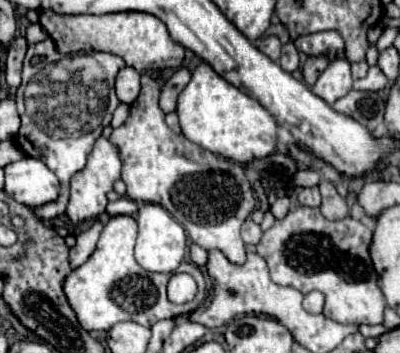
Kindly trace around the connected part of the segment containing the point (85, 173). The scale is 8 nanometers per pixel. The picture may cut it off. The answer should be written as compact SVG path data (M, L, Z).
M99 137L93 145L93 151L87 159L85 169L71 177L71 201L67 205L67 215L73 223L85 221L91 217L99 217L107 207L107 193L113 189L113 183L121 177L121 157L117 155L117 147L109 143L105 137Z

